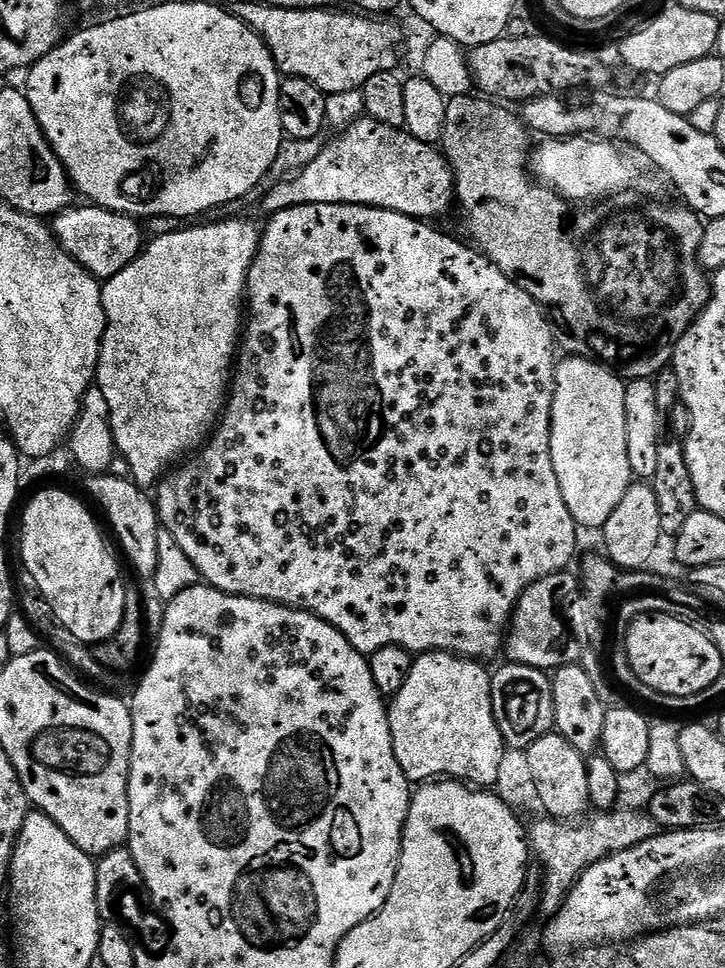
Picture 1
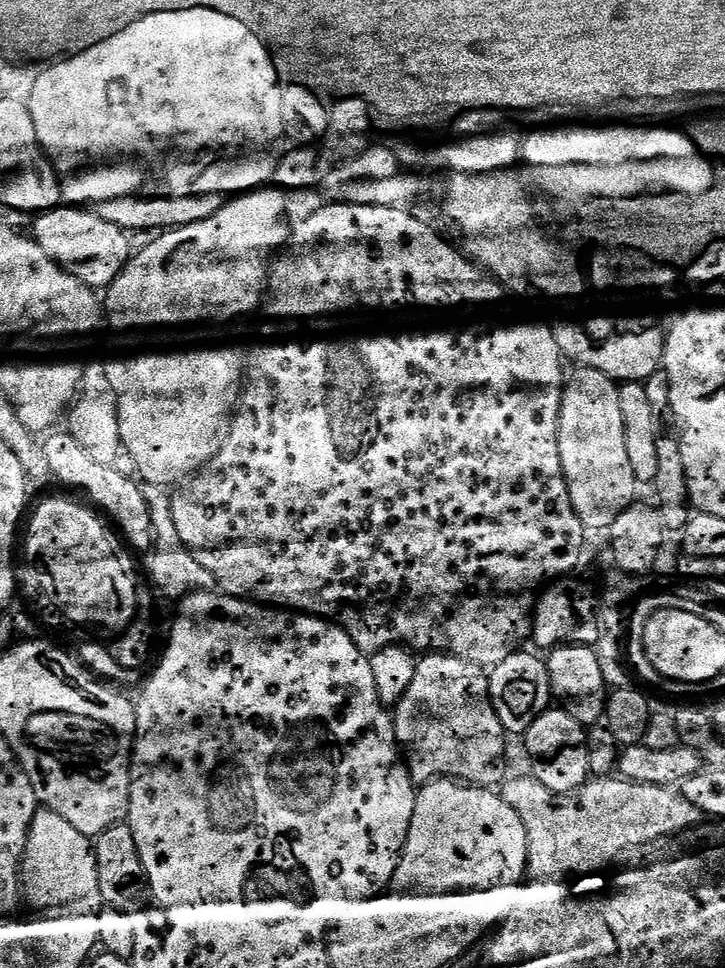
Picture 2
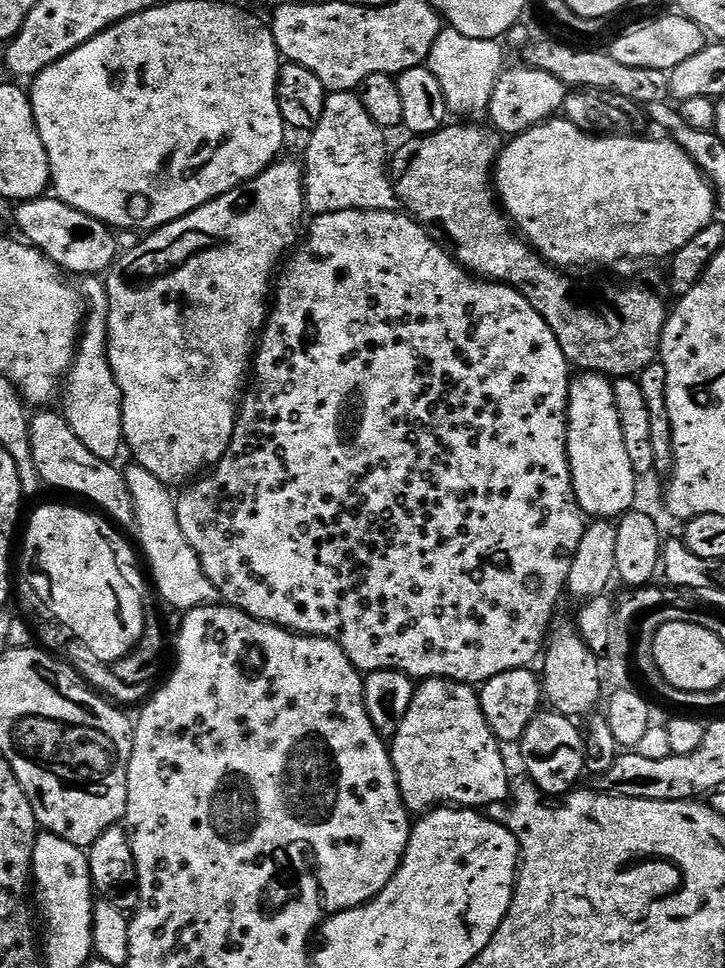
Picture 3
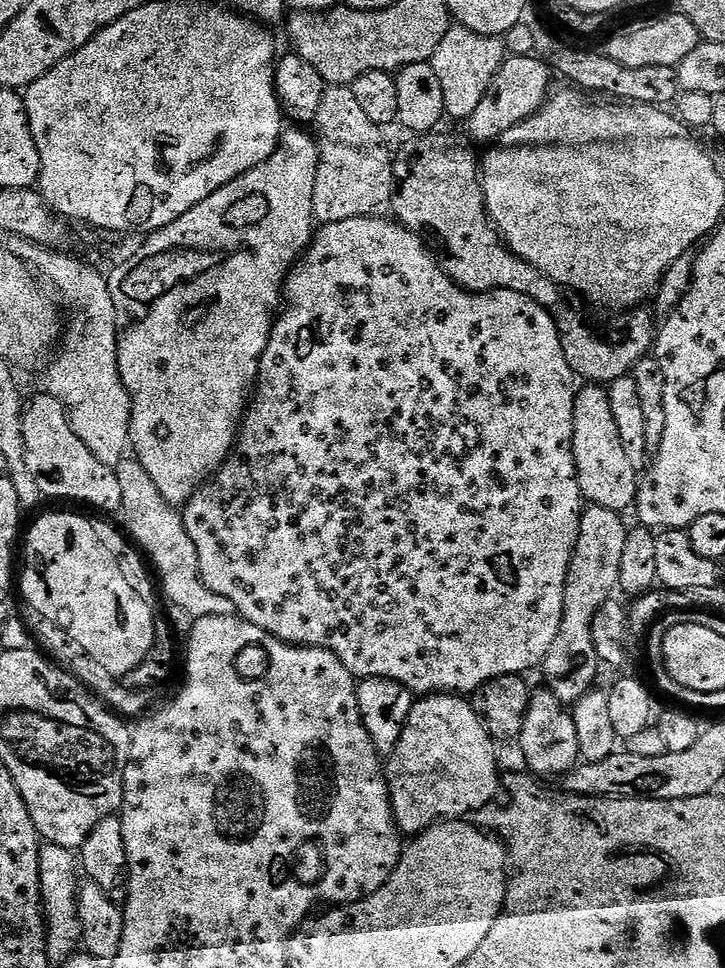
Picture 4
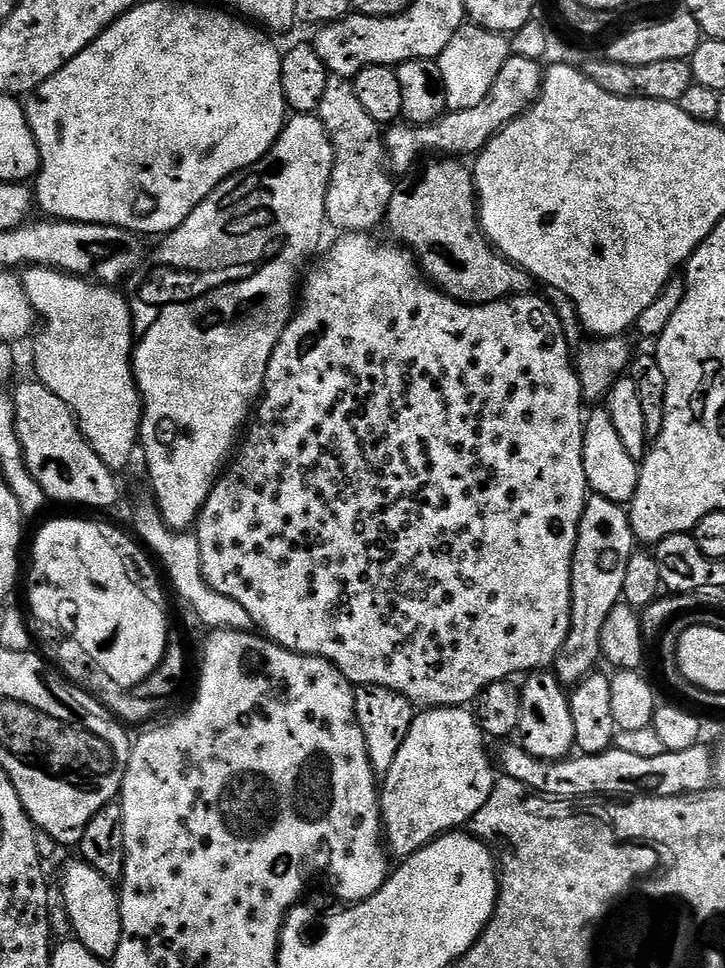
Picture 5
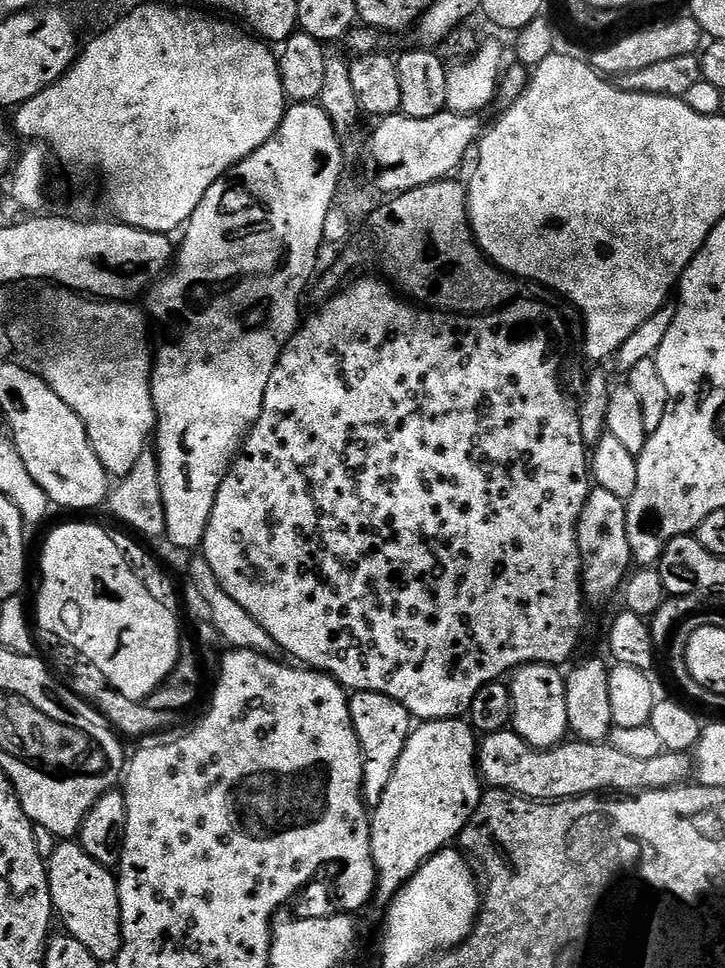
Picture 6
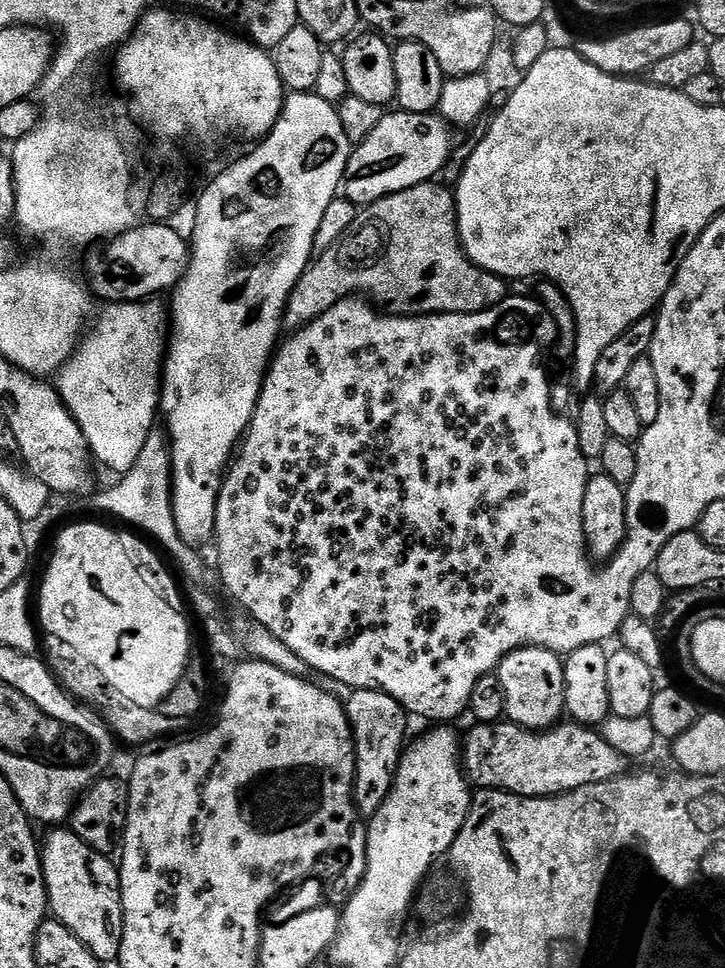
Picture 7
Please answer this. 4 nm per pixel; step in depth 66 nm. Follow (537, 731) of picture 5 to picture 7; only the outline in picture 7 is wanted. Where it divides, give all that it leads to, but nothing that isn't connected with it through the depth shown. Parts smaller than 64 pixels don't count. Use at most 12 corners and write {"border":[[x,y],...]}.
{"border":[[519,648],[494,674],[504,716],[547,730],[565,715],[564,662]]}

